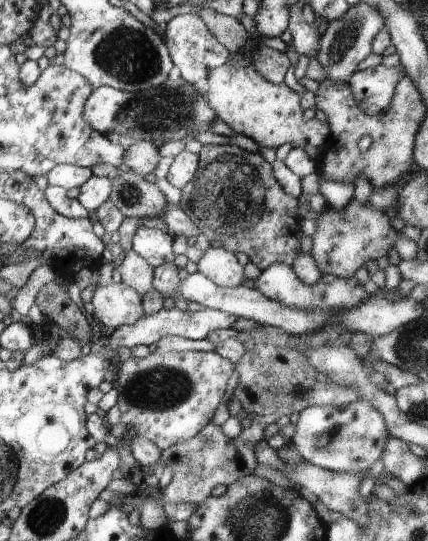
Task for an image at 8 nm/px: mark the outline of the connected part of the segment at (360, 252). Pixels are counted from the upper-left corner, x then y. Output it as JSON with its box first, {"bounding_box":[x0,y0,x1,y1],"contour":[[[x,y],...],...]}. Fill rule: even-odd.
{"bounding_box":[311,198,403,278],"contour":[[[353,198],[345,209],[338,211],[333,207],[326,207],[324,211],[319,213],[319,217],[315,220],[316,231],[312,236],[311,255],[317,264],[317,267],[323,274],[331,274],[338,278],[353,278],[355,271],[366,261],[377,261],[383,255],[393,249],[395,242],[403,235],[399,230],[395,230],[391,226],[392,218],[387,216],[386,210],[378,210],[369,203],[364,204]]]}

